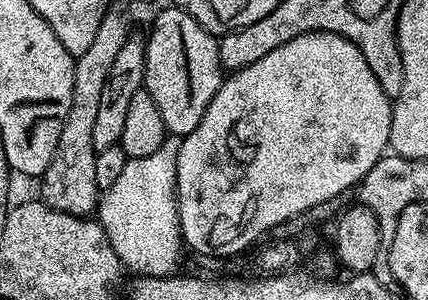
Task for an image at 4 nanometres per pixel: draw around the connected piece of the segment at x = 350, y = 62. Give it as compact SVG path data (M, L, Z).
M320 30L297 36L281 44L281 48L273 48L269 56L261 56L261 60L230 73L224 77L209 108L205 108L201 124L197 124L193 132L182 135L179 144L175 196L179 199L179 227L183 233L184 243L207 258L231 258L234 254L249 249L262 234L270 235L271 230L283 222L303 214L317 204L325 204L325 200L333 200L333 196L341 192L358 187L369 172L369 168L373 168L373 164L377 164L377 160L381 160L388 153L391 145L392 105L393 99L387 95L385 88L381 88L381 84L377 84L373 68L369 68L365 56L361 56L358 48L340 34L330 34Z

